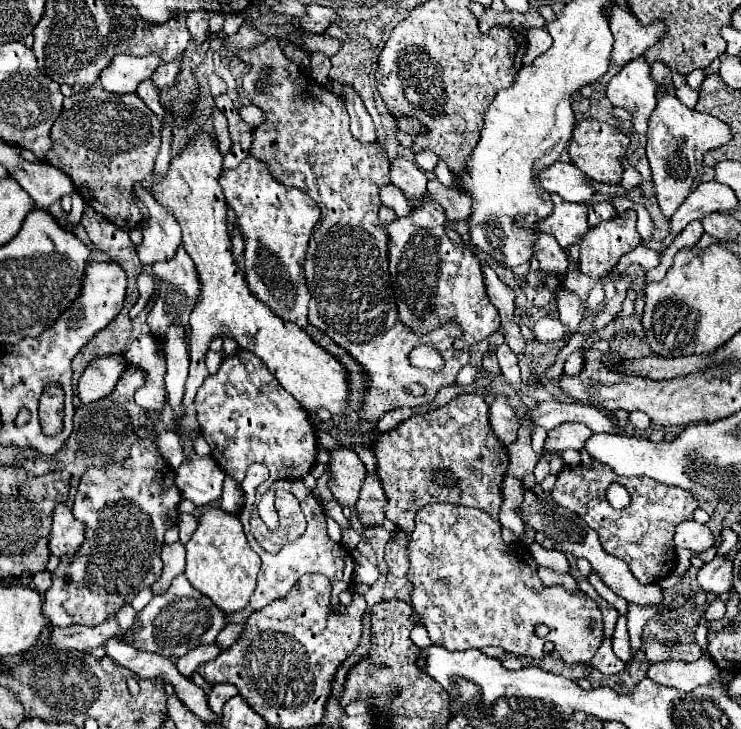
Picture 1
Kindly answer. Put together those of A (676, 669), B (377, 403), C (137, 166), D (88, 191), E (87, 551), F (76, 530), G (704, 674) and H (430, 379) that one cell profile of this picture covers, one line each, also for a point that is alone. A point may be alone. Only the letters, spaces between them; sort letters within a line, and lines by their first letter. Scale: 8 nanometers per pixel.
A G
B H
C D
E
F

